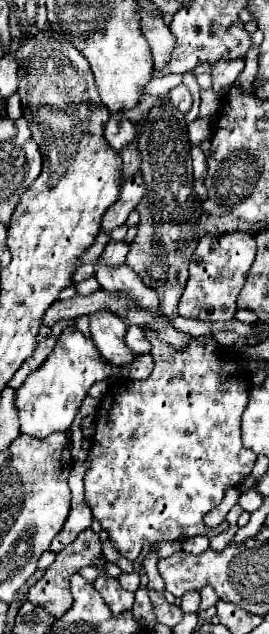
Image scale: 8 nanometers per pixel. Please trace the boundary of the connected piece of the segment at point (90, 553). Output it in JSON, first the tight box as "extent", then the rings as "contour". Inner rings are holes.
{"extent":[27,528,101,618],"contour":[[[91,528],[85,530],[85,532],[81,532],[81,534],[75,538],[75,542],[67,544],[67,546],[63,548],[63,552],[57,554],[57,560],[53,562],[51,568],[45,570],[45,576],[43,576],[37,584],[33,584],[33,586],[29,588],[27,600],[31,600],[31,604],[35,604],[35,606],[43,606],[53,618],[61,618],[61,616],[71,608],[73,603],[69,578],[71,578],[75,572],[79,572],[83,566],[93,564],[93,560],[99,558],[99,556],[101,556],[99,536],[97,536]],[[89,534],[91,534],[91,542],[89,542]]]}

